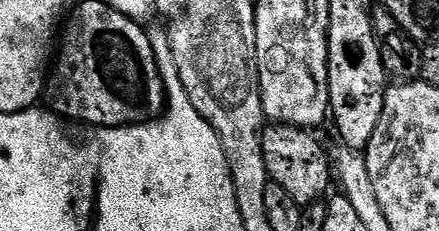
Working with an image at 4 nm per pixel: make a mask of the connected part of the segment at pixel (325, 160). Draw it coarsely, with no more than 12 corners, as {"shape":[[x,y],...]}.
{"shape":[[312,131],[261,133],[270,181],[302,206],[331,184],[330,153]]}

